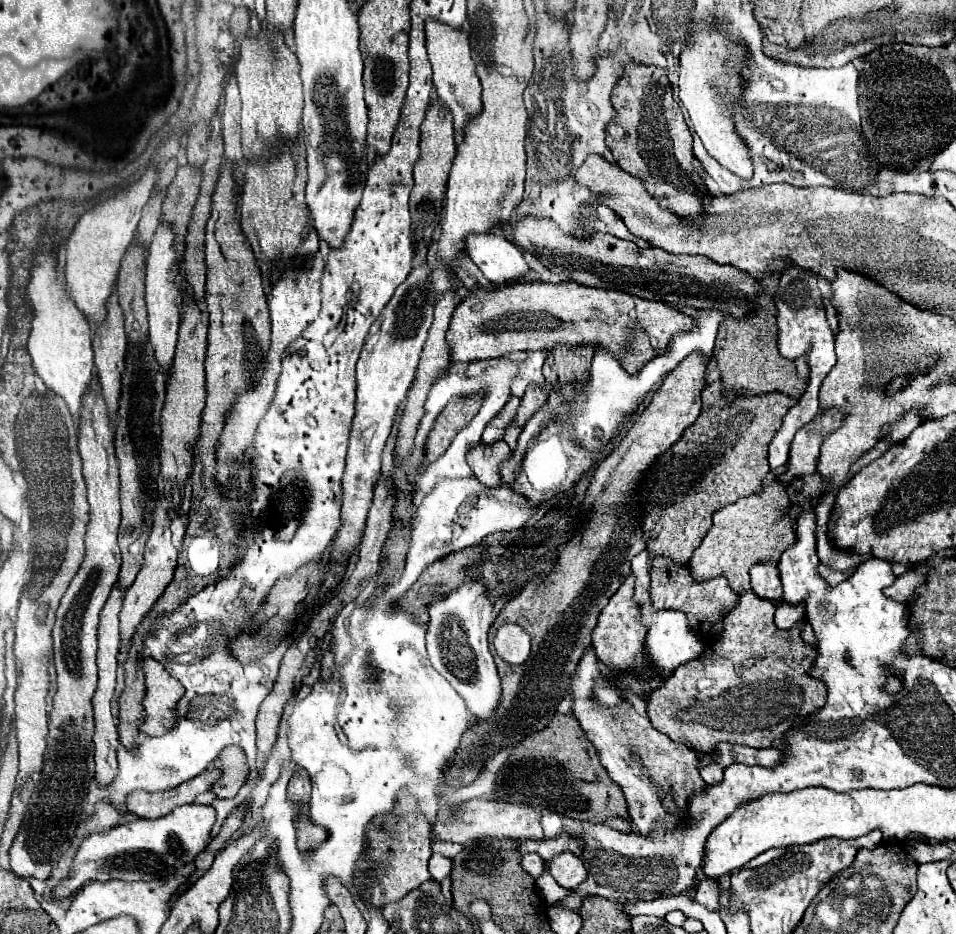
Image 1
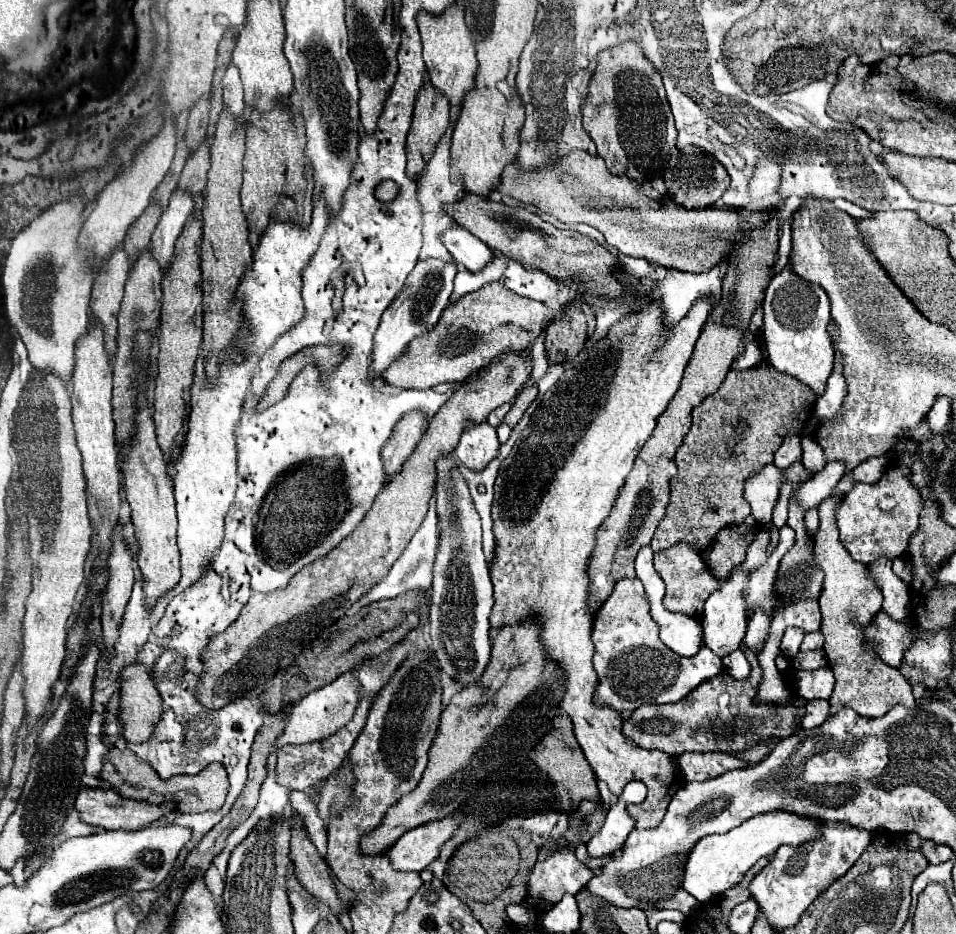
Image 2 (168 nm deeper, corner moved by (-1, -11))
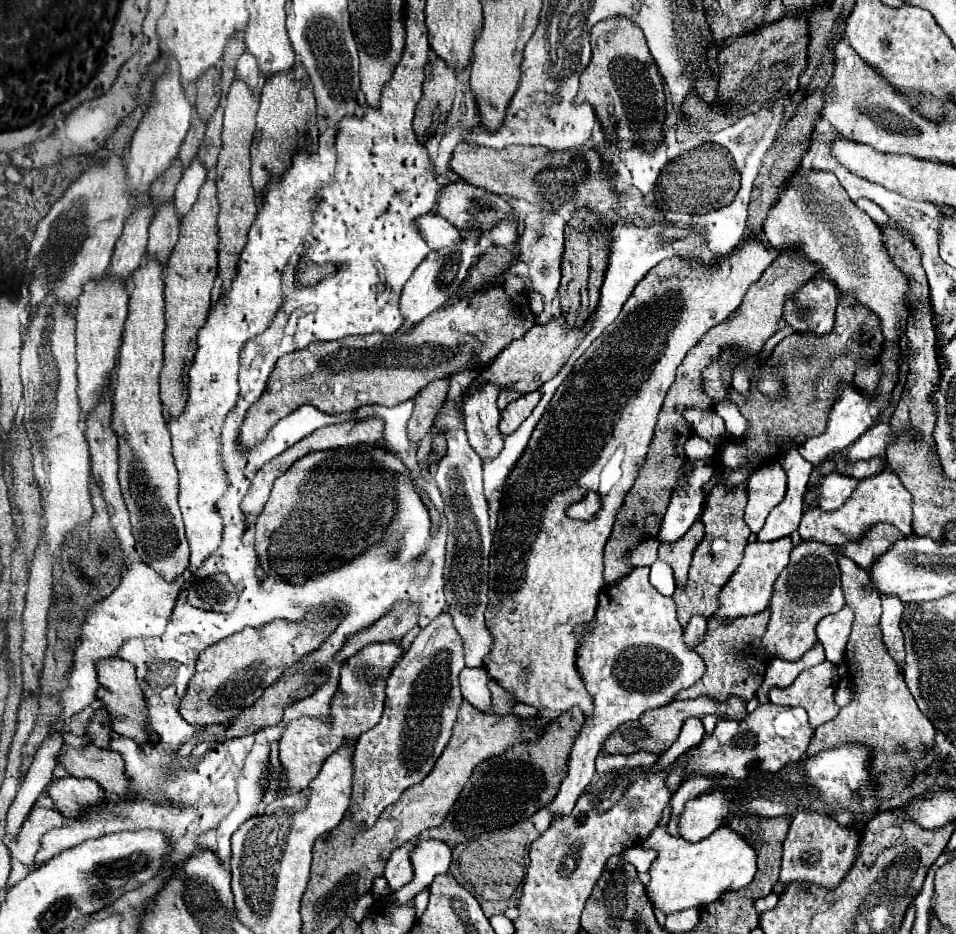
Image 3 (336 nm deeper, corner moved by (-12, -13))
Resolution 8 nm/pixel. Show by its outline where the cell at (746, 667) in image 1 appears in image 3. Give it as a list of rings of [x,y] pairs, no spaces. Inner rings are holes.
[[[699,697],[699,699],[691,699],[691,701],[671,701],[669,705],[663,707],[655,707],[655,709],[647,709],[637,721],[627,721],[623,725],[619,725],[613,735],[609,735],[609,739],[605,739],[603,751],[605,753],[635,753],[635,751],[667,751],[675,739],[679,737],[679,731],[685,723],[685,719],[689,717],[705,717],[707,713],[711,715],[723,715],[725,719],[735,719],[741,721],[747,711],[745,711],[745,701],[739,697],[731,697],[729,701],[723,703],[715,703],[709,697]]]

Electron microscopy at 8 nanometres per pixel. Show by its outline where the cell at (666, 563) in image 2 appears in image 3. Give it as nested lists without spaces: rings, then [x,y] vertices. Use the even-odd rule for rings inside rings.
[[[697,519],[691,525],[691,529],[685,533],[685,537],[681,537],[673,543],[659,545],[659,559],[663,559],[665,563],[671,565],[677,585],[685,585],[687,571],[691,565],[691,551],[697,549],[697,545],[701,543],[701,537],[703,537],[703,523],[701,523],[701,519]]]

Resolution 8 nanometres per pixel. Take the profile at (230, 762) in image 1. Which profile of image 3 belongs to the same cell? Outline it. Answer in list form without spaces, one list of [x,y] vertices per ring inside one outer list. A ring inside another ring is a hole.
[[[63,745],[61,757],[57,763],[73,777],[87,777],[97,781],[107,793],[115,793],[119,797],[125,797],[125,769],[123,759],[119,753],[113,753],[109,749],[99,749],[95,745],[85,747],[73,747]]]

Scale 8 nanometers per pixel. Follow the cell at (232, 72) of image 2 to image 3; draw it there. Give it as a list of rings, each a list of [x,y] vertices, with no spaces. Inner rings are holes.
[[[245,51],[239,61],[237,61],[237,77],[243,79],[249,87],[257,87],[259,85],[259,79],[261,79],[261,71],[259,71],[259,65],[257,65],[257,59]]]

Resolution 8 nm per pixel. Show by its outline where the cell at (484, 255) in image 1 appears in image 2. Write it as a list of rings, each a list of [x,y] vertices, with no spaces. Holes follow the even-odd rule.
[[[452,227],[444,231],[442,243],[452,253],[452,257],[470,271],[482,271],[494,257],[492,249],[470,235],[470,231],[466,231],[464,227]]]

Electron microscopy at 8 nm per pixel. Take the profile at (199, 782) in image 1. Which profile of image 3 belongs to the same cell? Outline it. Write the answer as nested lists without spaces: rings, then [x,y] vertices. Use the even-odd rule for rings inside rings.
[[[59,777],[49,783],[45,795],[51,797],[55,809],[65,817],[79,817],[87,807],[103,801],[101,787],[91,779]]]

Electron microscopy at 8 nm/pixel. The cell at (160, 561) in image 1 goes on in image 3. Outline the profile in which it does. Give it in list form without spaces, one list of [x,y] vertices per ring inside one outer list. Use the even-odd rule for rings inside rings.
[[[145,261],[139,265],[137,273],[133,273],[129,295],[129,313],[125,319],[121,349],[117,357],[115,369],[115,389],[113,389],[113,415],[111,429],[119,441],[119,485],[123,501],[129,509],[133,537],[137,537],[135,551],[141,561],[145,561],[151,569],[159,571],[165,581],[177,579],[189,565],[189,543],[185,539],[185,527],[181,521],[181,511],[177,505],[179,481],[177,469],[171,457],[171,439],[165,427],[165,417],[159,401],[159,371],[163,367],[163,331],[165,331],[165,315],[163,315],[163,265],[157,261]]]

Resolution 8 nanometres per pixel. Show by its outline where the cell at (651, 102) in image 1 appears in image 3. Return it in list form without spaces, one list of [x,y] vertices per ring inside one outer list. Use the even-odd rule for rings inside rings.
[[[625,17],[599,21],[591,29],[591,61],[581,73],[579,101],[589,101],[603,125],[605,135],[645,145],[653,151],[663,135],[667,111],[663,83],[647,49],[643,31]]]

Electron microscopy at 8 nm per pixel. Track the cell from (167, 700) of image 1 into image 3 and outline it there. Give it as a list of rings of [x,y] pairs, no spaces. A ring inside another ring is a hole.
[[[109,657],[105,661],[97,661],[97,699],[103,703],[103,709],[111,717],[111,729],[119,735],[133,737],[139,743],[147,741],[147,735],[143,731],[147,721],[147,707],[141,695],[141,687],[135,681],[135,667],[129,661],[121,661],[119,657]]]

